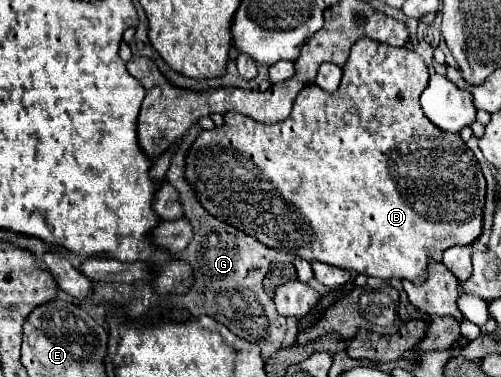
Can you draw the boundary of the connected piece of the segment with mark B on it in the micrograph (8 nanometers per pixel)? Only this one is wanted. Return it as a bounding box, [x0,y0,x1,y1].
[185,39,485,283]

